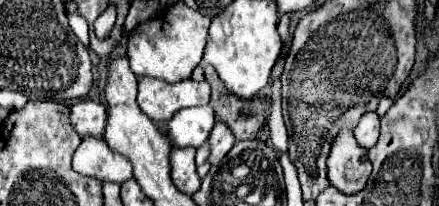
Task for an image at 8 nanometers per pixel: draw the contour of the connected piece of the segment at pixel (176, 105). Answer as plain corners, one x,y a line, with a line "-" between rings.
154,77
138,81
138,105
152,121
168,121
184,107
198,107
210,101
210,85
186,79
180,83
166,83

